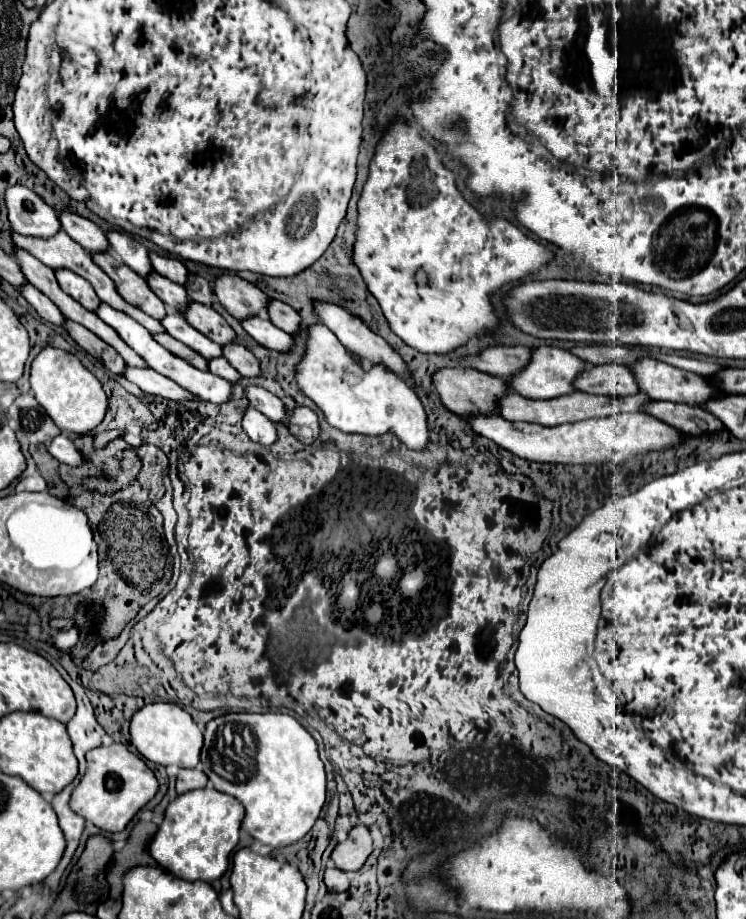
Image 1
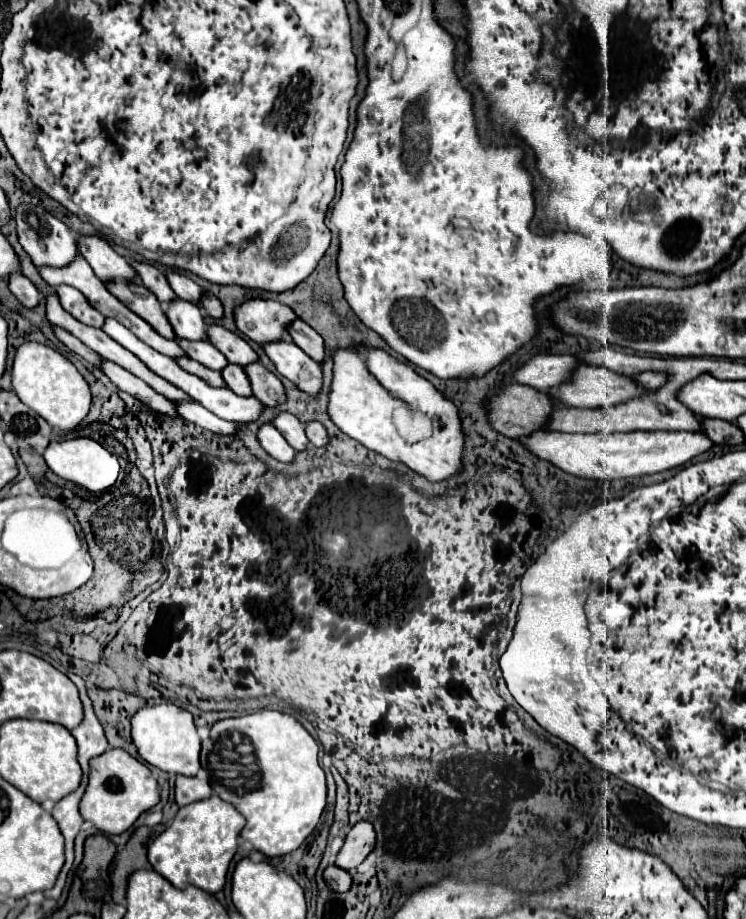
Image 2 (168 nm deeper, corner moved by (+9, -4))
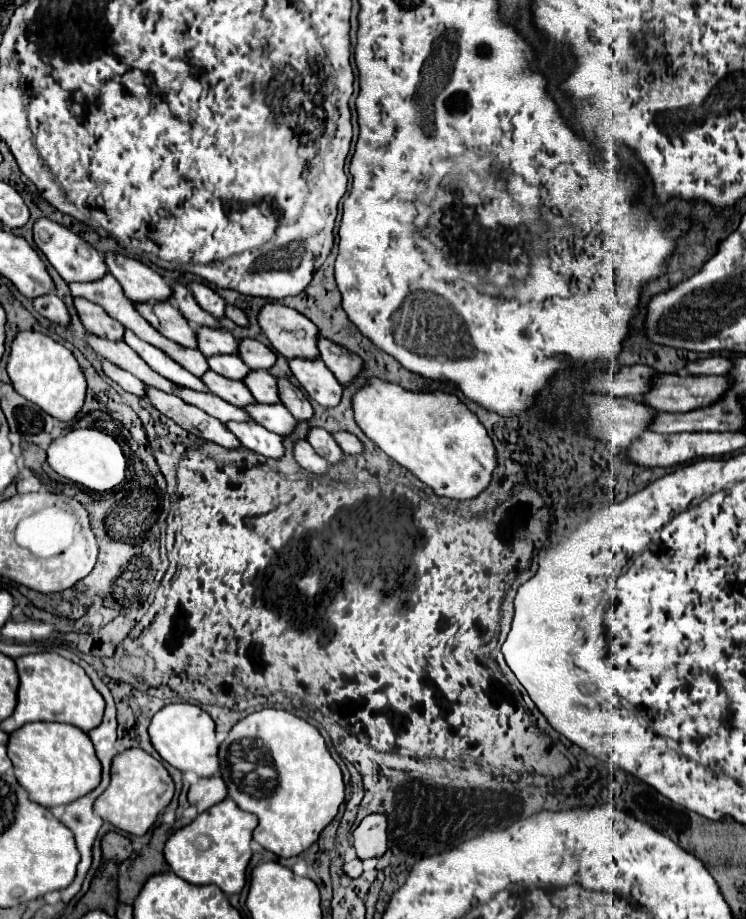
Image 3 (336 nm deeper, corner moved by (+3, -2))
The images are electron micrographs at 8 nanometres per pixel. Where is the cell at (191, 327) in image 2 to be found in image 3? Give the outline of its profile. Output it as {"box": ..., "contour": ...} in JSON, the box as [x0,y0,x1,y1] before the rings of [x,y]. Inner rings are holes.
{"box":[198,328,240,358],"contour":[[[198,328],[198,350],[210,358],[218,354],[238,354],[240,340],[234,338],[230,332],[212,330],[212,328]]]}

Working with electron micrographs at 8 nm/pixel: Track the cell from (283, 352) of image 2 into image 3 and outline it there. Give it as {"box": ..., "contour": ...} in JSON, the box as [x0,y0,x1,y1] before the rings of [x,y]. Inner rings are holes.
{"box":[290,360,342,408],"contour":[[[290,360],[290,370],[312,400],[326,408],[338,406],[342,386],[322,360]]]}

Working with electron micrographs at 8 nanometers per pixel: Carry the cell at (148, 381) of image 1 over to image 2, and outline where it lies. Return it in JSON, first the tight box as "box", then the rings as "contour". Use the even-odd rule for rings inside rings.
{"box":[172,400,236,436],"contour":[[[180,400],[180,402],[172,402],[178,416],[188,420],[188,422],[194,422],[210,432],[216,432],[216,434],[228,434],[228,436],[234,436],[236,432],[236,424],[234,422],[226,422],[222,418],[218,418],[216,414],[212,414],[210,410],[206,410],[204,406],[200,406],[198,402],[192,402],[192,400]]]}

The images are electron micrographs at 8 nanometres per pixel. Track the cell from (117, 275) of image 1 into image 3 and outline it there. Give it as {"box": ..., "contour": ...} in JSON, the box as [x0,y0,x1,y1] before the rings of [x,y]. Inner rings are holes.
{"box":[136,302,198,348],"contour":[[[170,302],[168,304],[136,304],[136,308],[162,336],[178,342],[180,346],[198,348],[196,330],[190,328],[188,320]]]}

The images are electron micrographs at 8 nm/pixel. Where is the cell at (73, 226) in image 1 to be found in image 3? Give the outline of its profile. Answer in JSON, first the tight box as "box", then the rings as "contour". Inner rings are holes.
{"box":[106,252,172,302],"contour":[[[108,252],[106,264],[132,302],[164,302],[172,296],[172,286],[150,266],[134,258]]]}

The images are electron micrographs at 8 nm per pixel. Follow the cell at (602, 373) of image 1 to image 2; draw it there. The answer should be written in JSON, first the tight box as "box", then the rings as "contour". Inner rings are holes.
{"box":[636,372,664,388],"contour":[[[642,372],[636,376],[636,382],[642,382],[642,388],[658,388],[664,384],[664,376],[660,372]]]}

